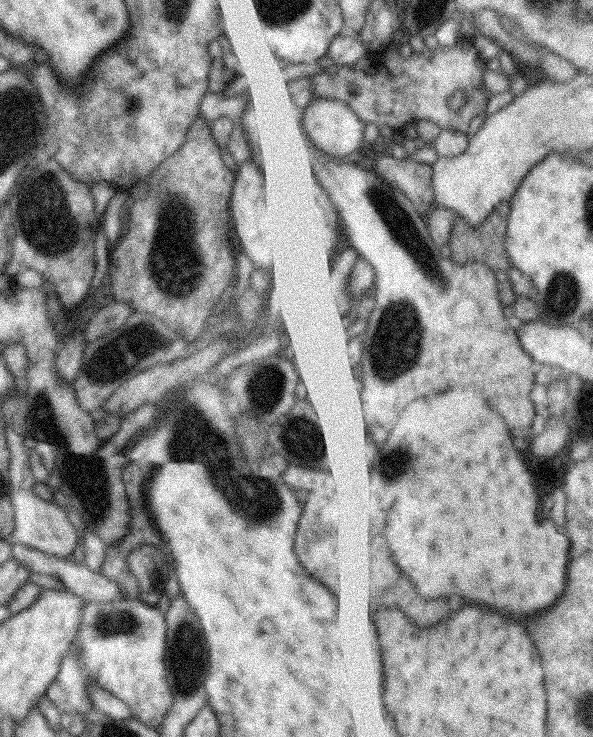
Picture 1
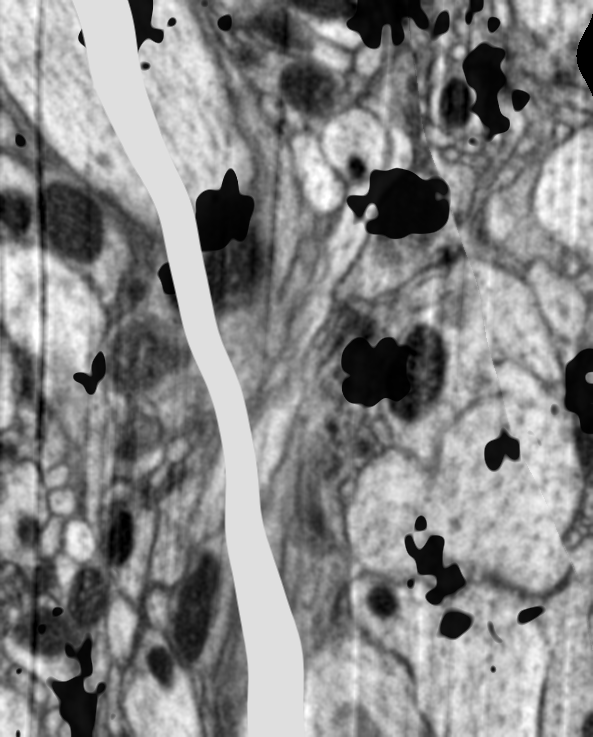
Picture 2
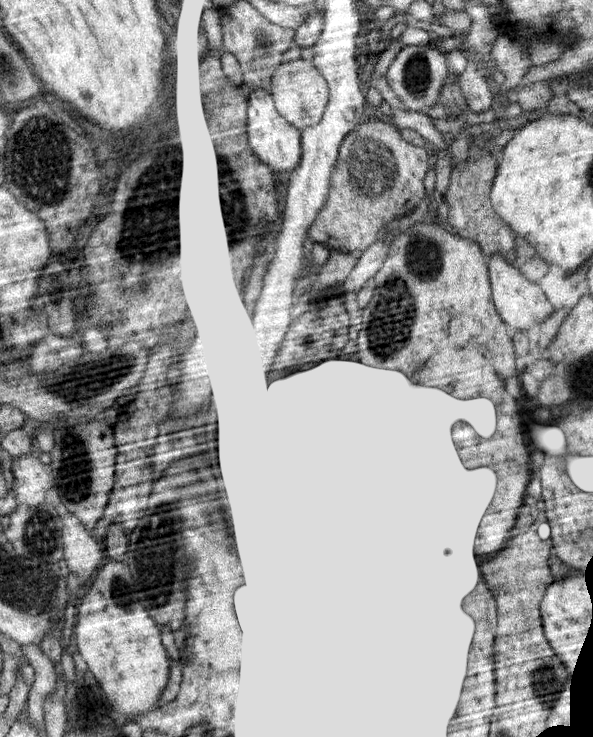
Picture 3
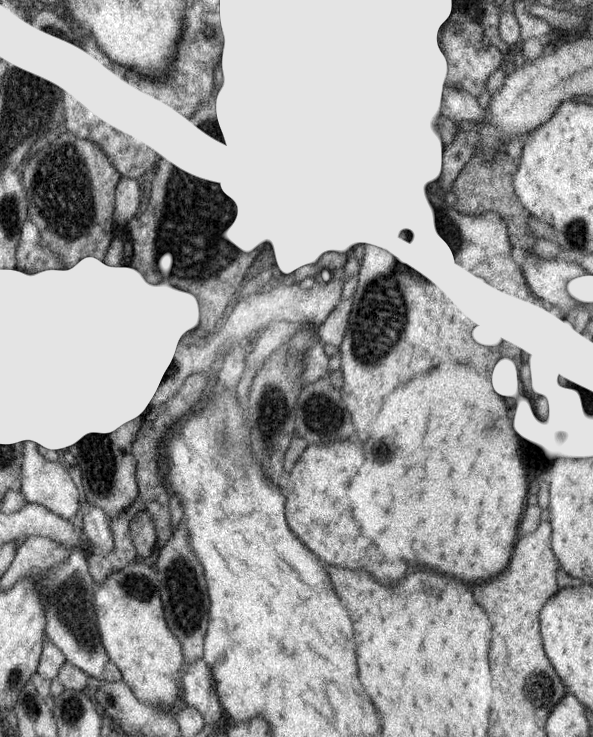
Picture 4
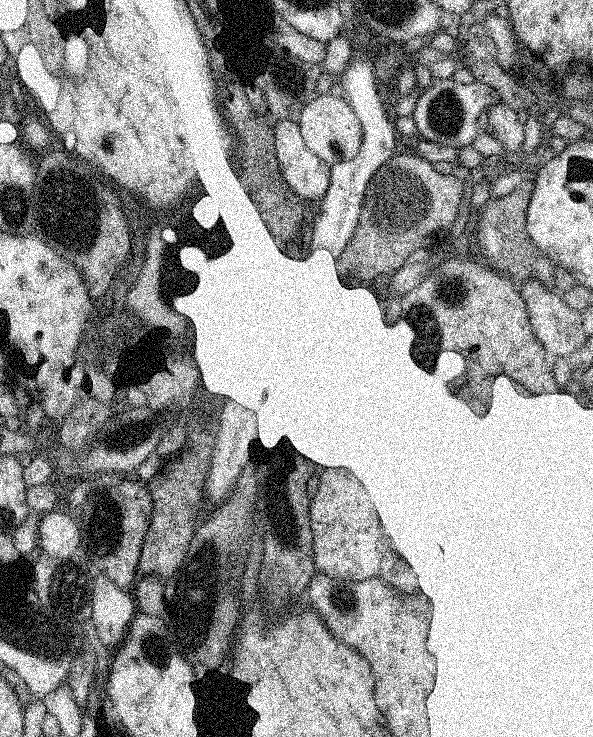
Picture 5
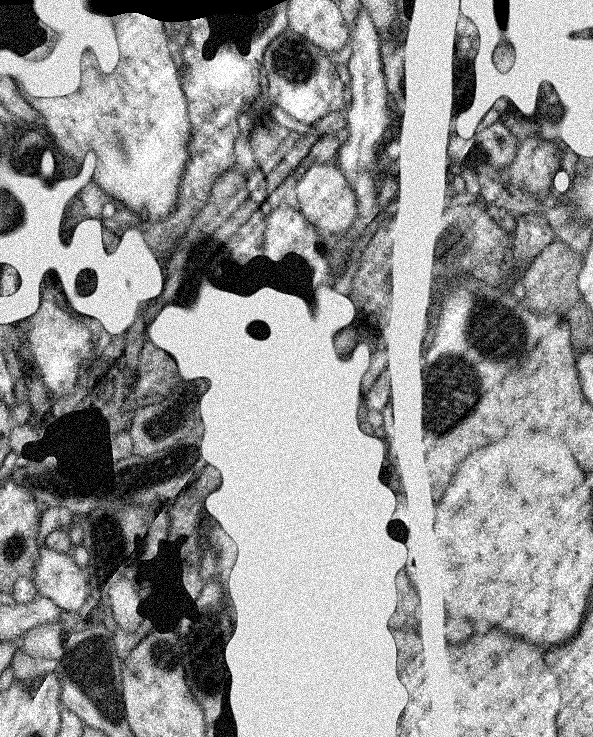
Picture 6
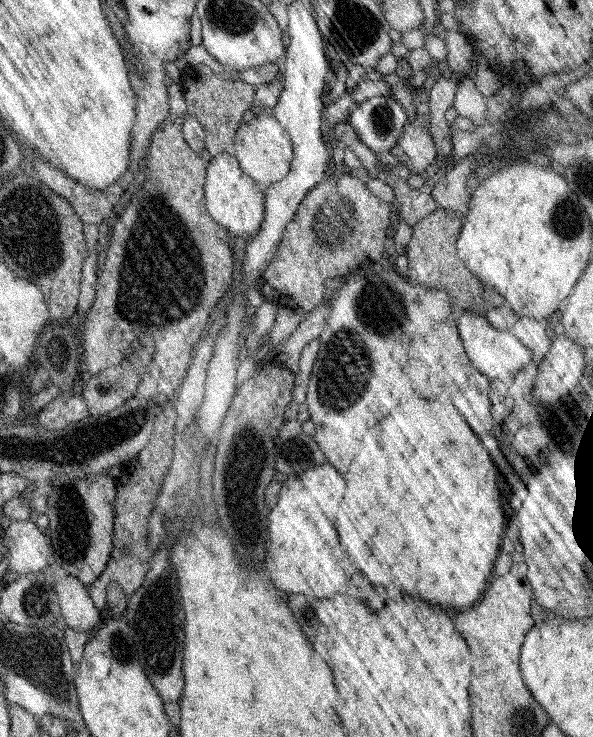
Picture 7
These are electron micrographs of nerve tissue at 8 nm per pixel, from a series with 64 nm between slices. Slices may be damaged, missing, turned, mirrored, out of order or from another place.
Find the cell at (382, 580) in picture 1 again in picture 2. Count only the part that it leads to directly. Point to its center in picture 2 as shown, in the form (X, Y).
(384, 532)

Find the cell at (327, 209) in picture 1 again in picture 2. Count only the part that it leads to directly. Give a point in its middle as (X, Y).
(322, 188)

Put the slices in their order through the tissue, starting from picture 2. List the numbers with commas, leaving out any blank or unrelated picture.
2, 5, 3, 7, 6, 4, 1

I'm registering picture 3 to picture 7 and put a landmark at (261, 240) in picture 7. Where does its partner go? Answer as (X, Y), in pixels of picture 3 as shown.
(303, 182)

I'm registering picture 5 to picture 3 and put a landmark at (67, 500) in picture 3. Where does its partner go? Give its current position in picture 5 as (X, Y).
(91, 553)

